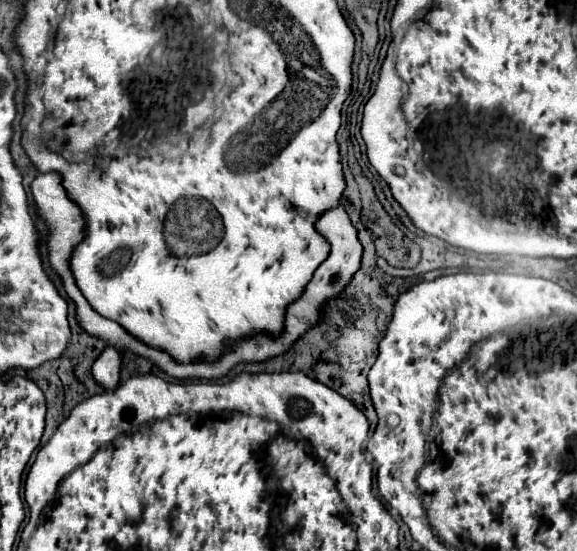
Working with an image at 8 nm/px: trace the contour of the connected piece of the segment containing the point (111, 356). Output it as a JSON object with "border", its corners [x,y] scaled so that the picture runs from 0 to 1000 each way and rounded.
{"border":[[[187,626],[166,652],[159,677],[173,699],[194,710],[208,695],[208,673],[211,673],[211,641],[205,641],[205,633]]]}

